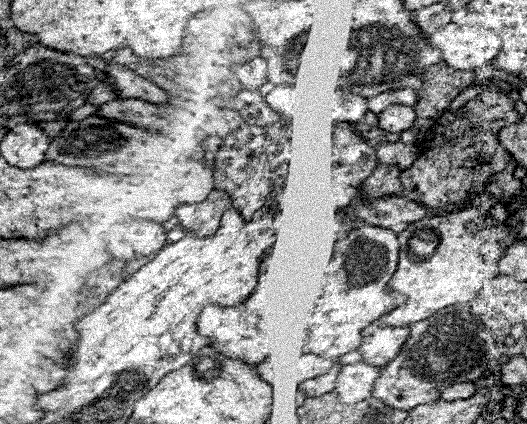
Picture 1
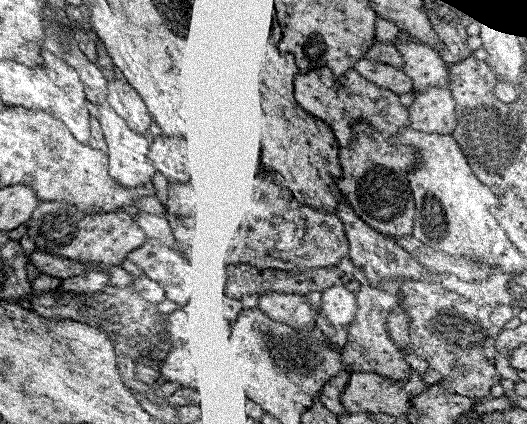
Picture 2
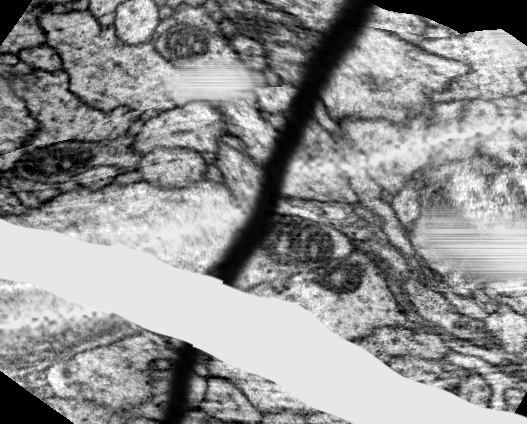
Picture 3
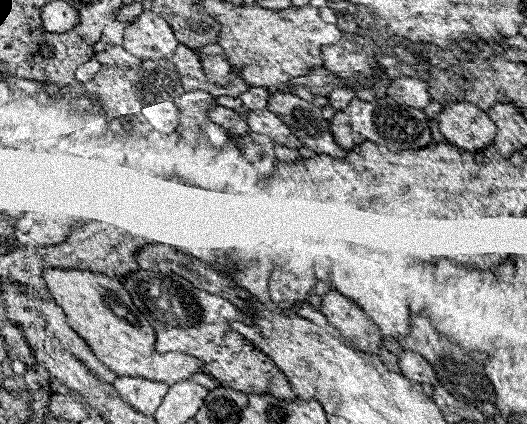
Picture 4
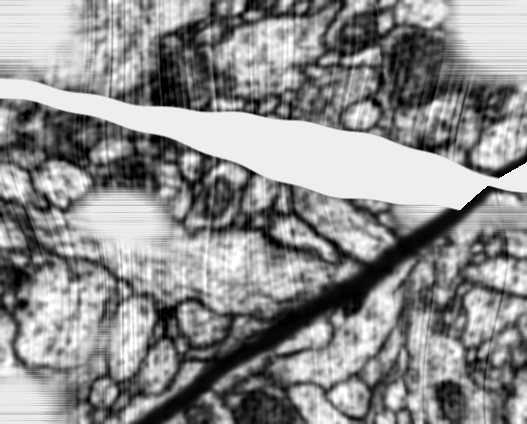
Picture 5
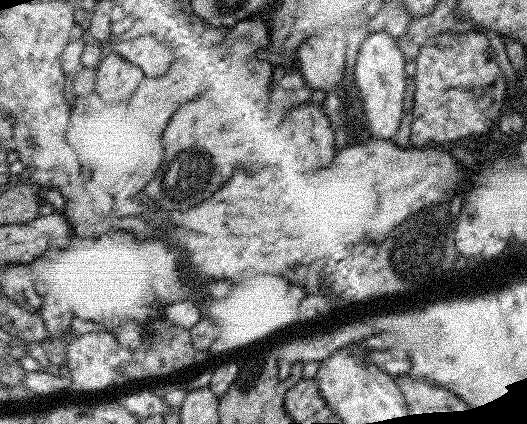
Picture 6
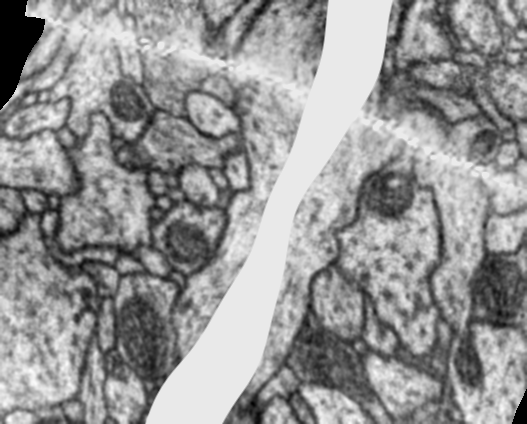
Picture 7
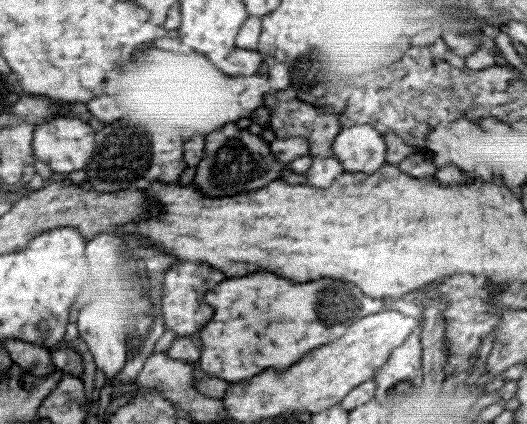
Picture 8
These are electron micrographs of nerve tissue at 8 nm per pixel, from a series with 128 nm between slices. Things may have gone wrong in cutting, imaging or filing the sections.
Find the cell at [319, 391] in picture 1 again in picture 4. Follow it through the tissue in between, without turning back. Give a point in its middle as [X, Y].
[218, 416]

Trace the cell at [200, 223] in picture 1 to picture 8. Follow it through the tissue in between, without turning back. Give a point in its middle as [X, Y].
[185, 311]

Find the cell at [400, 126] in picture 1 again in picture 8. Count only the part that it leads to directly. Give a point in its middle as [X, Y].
[361, 150]

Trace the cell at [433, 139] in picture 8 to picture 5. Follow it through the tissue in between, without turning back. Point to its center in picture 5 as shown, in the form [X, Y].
[507, 146]

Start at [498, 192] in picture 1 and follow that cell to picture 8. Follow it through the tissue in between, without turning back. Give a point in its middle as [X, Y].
[392, 99]

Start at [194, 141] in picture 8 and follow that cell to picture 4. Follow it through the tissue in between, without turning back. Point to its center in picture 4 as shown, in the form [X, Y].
[337, 98]

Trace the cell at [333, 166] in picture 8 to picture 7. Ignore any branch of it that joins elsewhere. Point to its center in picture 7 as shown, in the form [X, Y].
[236, 169]

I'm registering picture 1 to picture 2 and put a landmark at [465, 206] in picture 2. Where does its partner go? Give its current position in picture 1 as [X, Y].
[445, 275]

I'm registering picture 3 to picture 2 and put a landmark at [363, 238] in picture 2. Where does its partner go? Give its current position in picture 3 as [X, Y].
[323, 214]

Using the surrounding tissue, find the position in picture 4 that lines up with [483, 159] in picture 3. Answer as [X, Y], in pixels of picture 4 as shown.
[136, 83]

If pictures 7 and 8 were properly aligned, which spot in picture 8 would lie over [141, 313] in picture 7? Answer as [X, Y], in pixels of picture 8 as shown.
[146, 138]

